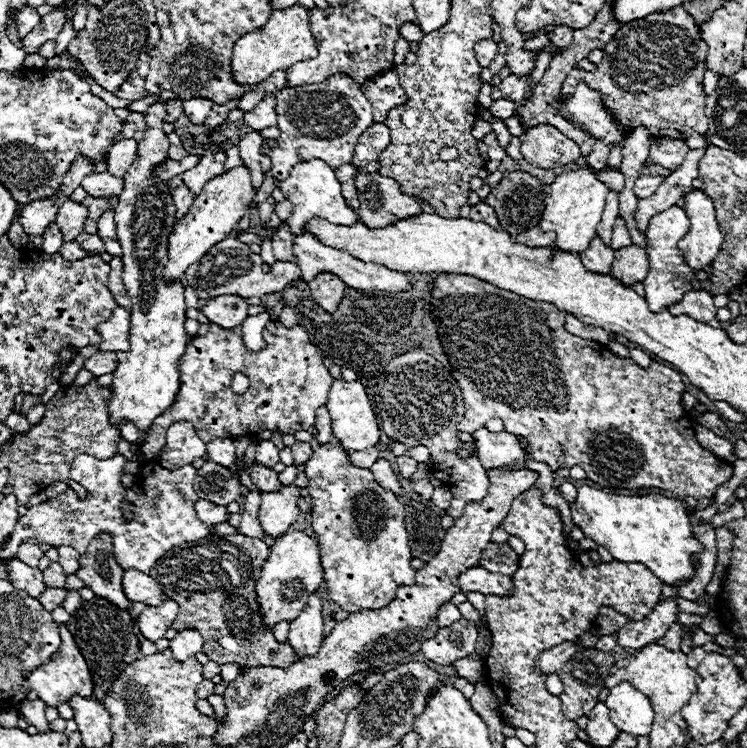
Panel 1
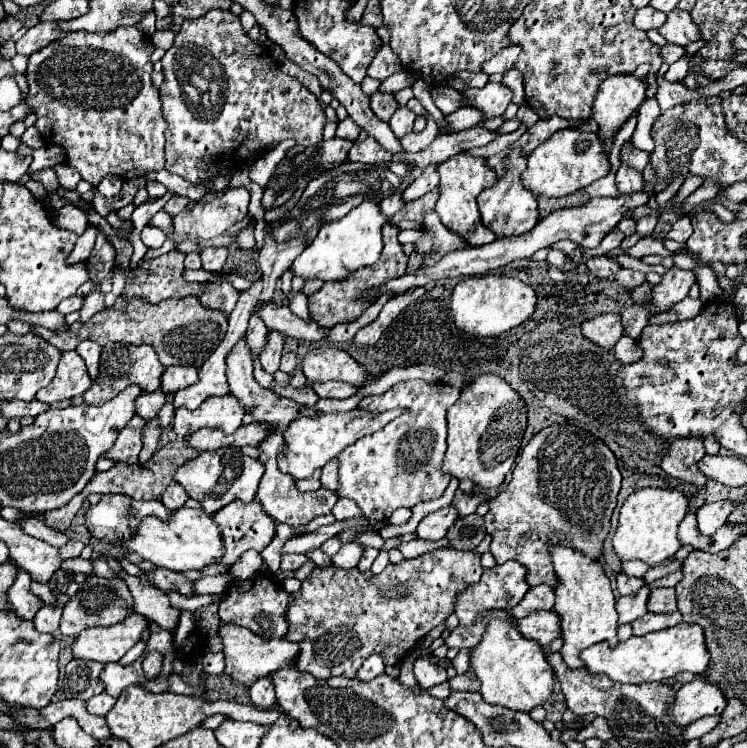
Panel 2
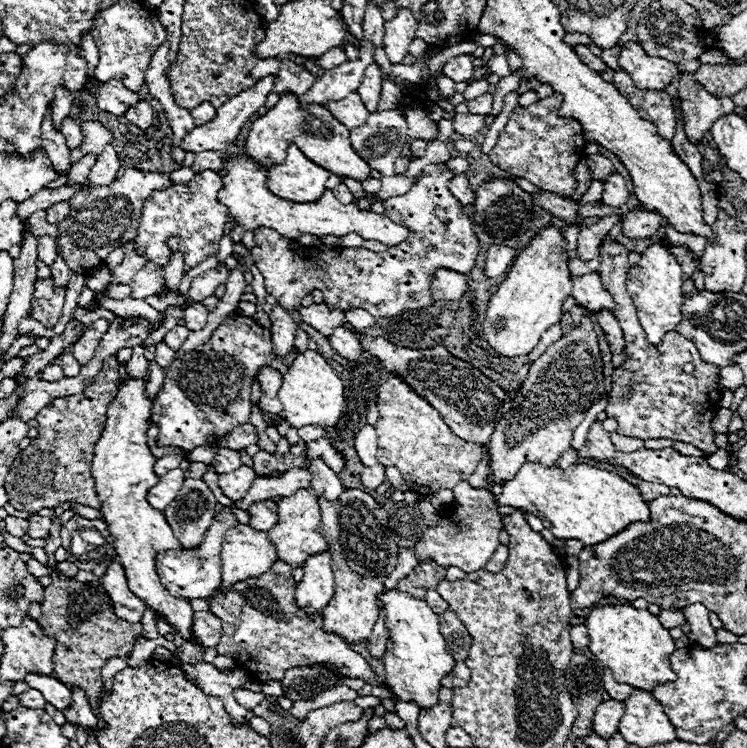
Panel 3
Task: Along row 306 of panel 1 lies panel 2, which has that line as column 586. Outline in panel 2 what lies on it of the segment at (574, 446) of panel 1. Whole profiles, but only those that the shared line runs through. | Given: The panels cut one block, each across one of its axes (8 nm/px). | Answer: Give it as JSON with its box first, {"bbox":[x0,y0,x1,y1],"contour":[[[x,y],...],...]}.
{"bbox":[484,424,622,588],"contour":[[[554,424],[542,430],[524,446],[508,488],[502,494],[498,494],[492,502],[488,502],[490,512],[484,518],[486,532],[492,536],[490,552],[496,564],[516,560],[526,568],[526,582],[530,586],[550,584],[554,588],[554,584],[558,584],[558,578],[554,576],[548,552],[550,540],[558,540],[558,544],[570,544],[570,548],[578,548],[578,552],[586,552],[586,556],[598,560],[604,552],[602,544],[610,532],[610,516],[616,506],[620,482],[622,474],[618,470],[616,456],[602,440],[576,426]]]}

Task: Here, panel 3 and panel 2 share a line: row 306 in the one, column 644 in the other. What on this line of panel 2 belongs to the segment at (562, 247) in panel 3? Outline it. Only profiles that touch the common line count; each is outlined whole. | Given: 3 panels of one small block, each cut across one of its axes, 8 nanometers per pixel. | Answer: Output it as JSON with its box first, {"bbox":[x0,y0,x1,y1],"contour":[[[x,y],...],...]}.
{"bbox":[614,488,688,566],"contour":[[[642,488],[632,492],[622,510],[620,524],[614,534],[614,550],[622,560],[638,558],[648,566],[658,566],[664,560],[672,558],[680,550],[678,524],[688,514],[688,498],[680,490],[662,490],[662,488]]]}

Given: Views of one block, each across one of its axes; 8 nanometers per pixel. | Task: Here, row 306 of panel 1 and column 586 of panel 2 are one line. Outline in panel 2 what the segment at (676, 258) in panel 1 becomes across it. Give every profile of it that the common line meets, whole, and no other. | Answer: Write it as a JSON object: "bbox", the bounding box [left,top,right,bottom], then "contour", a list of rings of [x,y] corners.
{"bbox":[580,622,710,684],"contour":[[[686,622],[674,628],[666,628],[662,632],[632,636],[630,640],[620,642],[614,650],[610,650],[606,642],[600,642],[586,648],[580,656],[592,674],[602,672],[610,680],[622,682],[622,684],[660,682],[666,678],[674,678],[680,672],[706,674],[706,670],[710,668],[710,654],[704,642],[704,630],[698,624],[686,624]]]}

